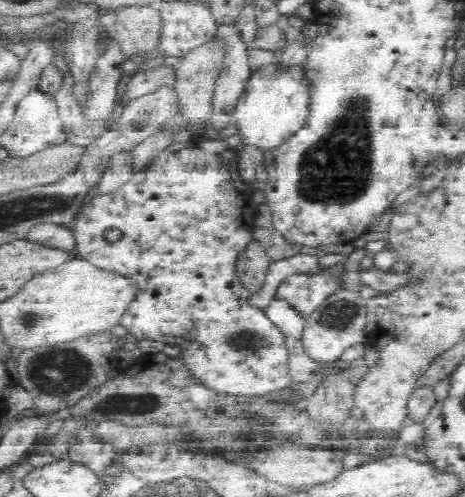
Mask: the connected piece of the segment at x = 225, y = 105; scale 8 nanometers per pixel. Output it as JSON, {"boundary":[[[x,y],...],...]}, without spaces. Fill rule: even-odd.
{"boundary":[[[218,25],[219,38],[226,40],[226,55],[221,73],[217,76],[211,98],[211,114],[234,113],[239,98],[245,91],[245,84],[253,72],[248,66],[248,49],[241,41],[235,25]]]}

